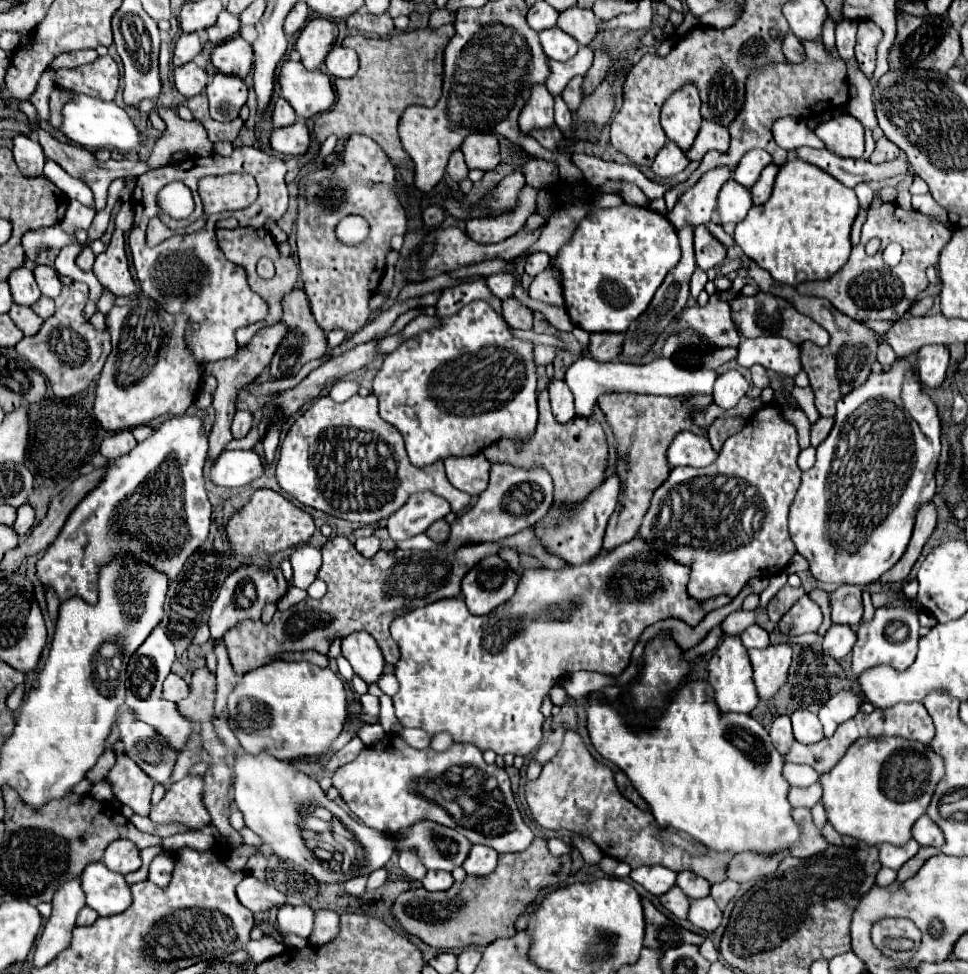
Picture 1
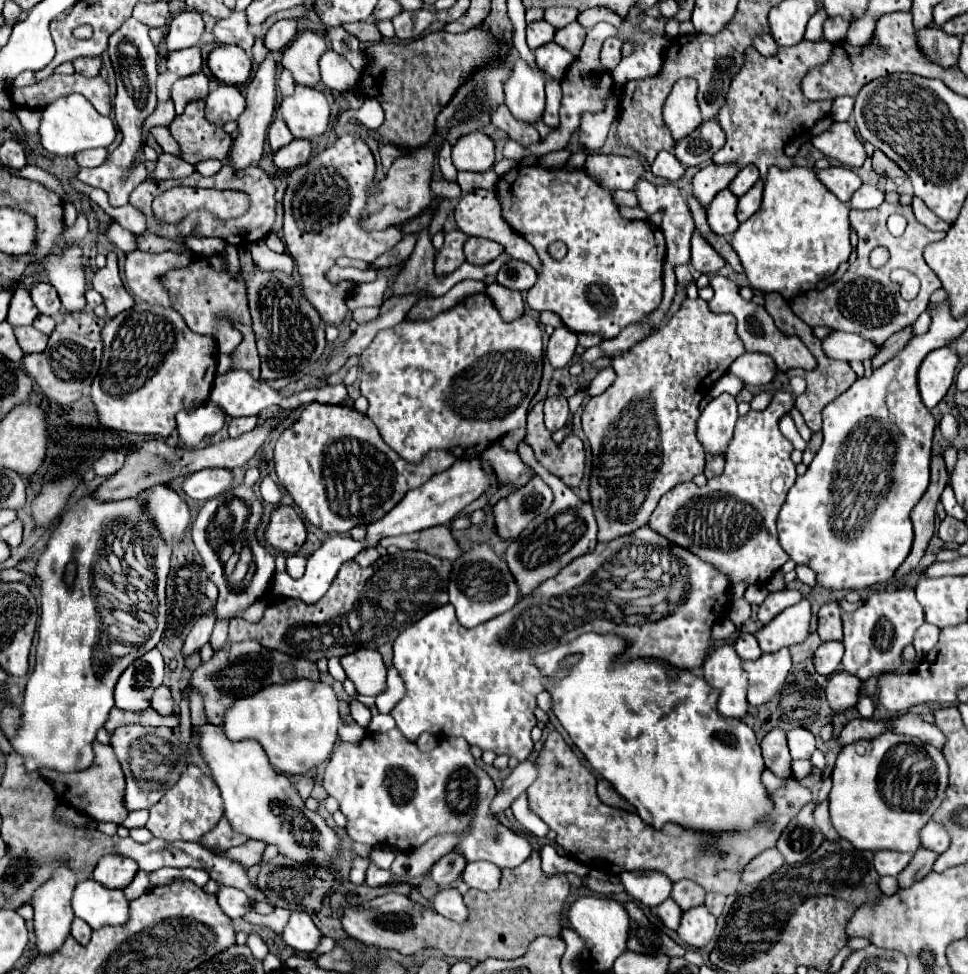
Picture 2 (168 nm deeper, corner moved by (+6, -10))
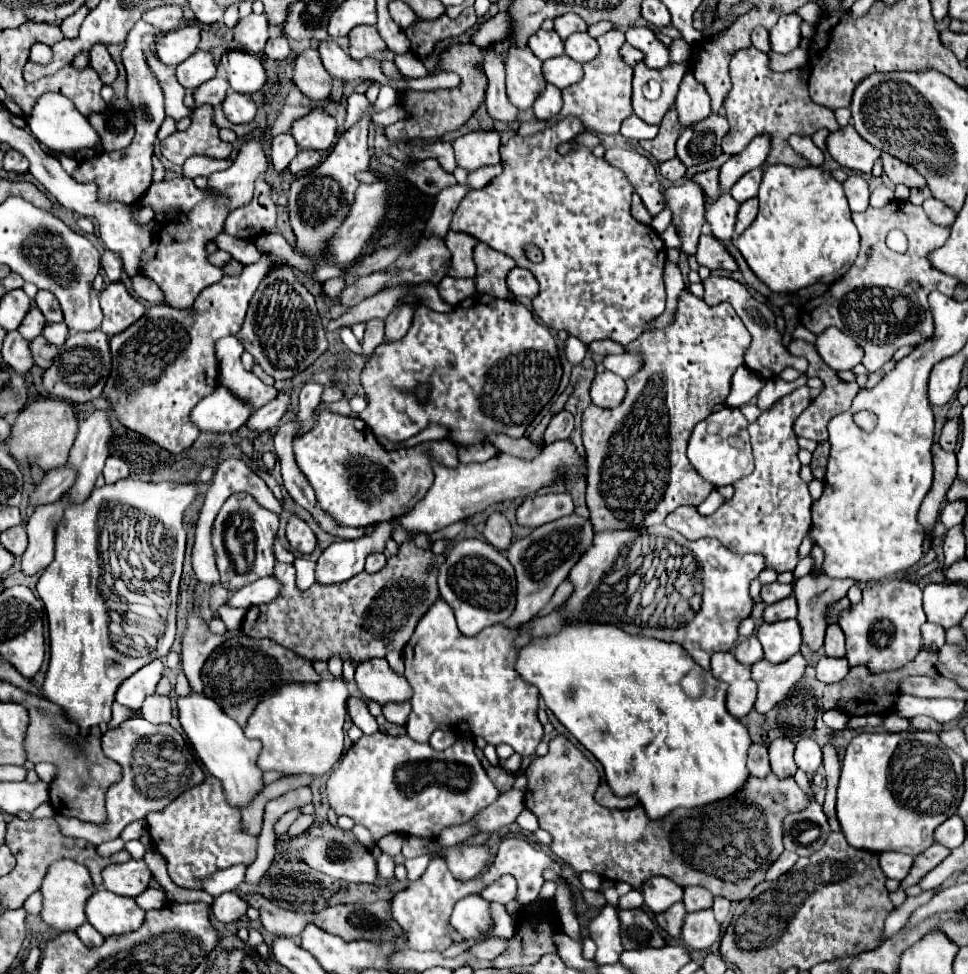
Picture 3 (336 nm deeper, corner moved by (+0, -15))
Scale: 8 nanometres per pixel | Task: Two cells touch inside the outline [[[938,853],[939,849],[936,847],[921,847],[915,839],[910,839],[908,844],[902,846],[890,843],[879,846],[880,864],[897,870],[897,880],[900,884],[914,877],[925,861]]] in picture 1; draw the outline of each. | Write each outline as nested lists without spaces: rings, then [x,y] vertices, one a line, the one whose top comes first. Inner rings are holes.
[[[910,839],[908,844],[895,846],[890,843],[884,843],[879,846],[879,860],[883,867],[900,870],[908,860],[912,859],[921,846],[915,839]]]
[[[921,847],[912,859],[908,860],[905,865],[902,865],[900,870],[897,870],[898,882],[901,884],[904,881],[907,881],[907,879],[914,877],[921,869],[922,865],[924,865],[925,861],[932,856],[938,855],[938,853],[939,849],[936,849],[936,847]]]

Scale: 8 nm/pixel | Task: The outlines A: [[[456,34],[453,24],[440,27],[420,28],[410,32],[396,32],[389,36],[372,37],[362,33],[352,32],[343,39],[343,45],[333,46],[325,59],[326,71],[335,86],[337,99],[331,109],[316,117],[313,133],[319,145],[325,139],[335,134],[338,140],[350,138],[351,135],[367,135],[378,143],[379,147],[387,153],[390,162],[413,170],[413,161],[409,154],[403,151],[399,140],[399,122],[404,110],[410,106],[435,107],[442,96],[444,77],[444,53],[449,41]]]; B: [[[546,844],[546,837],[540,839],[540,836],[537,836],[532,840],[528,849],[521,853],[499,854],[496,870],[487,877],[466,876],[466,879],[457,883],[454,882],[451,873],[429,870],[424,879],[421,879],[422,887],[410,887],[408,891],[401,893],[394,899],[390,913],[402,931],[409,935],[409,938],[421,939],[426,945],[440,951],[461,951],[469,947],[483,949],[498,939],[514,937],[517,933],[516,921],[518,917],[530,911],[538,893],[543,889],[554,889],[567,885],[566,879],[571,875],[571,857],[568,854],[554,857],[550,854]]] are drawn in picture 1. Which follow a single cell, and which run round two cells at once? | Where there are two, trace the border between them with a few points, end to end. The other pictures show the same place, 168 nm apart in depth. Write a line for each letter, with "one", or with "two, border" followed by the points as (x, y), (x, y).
A: two, border (342, 46), (355, 50), (358, 57), (358, 67), (352, 76), (336, 77), (334, 79)
B: two, border (454, 882), (452, 886), (441, 891), (430, 891), (422, 887)

